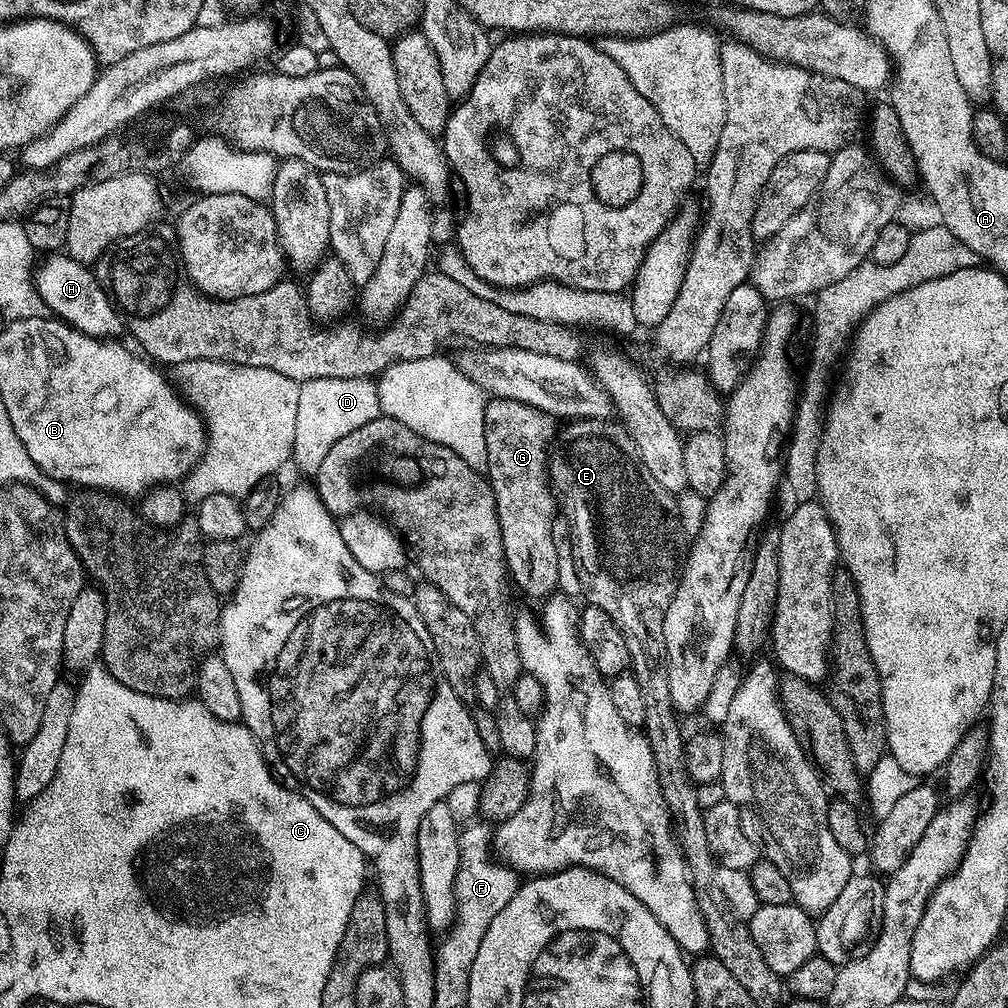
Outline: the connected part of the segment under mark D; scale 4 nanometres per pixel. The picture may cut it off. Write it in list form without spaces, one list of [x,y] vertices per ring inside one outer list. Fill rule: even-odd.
[[[308,379],[299,383],[297,425],[294,428],[293,461],[314,474],[339,439],[381,415],[377,386],[373,379]]]

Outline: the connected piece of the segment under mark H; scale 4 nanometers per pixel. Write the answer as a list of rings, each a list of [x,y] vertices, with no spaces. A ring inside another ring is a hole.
[[[52,254],[44,265],[39,265],[35,275],[36,288],[48,306],[49,313],[63,320],[71,328],[77,328],[83,336],[120,338],[125,335],[126,325],[106,289],[96,280],[96,273],[87,264],[79,264],[67,254]]]

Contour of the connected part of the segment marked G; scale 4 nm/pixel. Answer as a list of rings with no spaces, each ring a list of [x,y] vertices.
[[[489,399],[484,405],[484,437],[486,438],[486,454],[488,455],[488,466],[486,469],[486,479],[488,485],[492,488],[492,493],[496,499],[496,517],[498,518],[498,526],[502,534],[502,547],[504,547],[504,563],[506,565],[507,575],[513,580],[521,584],[528,592],[533,592],[539,598],[546,598],[555,593],[558,588],[558,550],[556,549],[556,532],[554,529],[556,524],[556,512],[558,516],[558,496],[554,491],[554,485],[550,479],[550,455],[548,456],[548,443],[552,440],[552,435],[556,432],[557,421],[553,417],[548,416],[542,410],[538,410],[529,404],[522,402],[514,402],[513,400]]]

